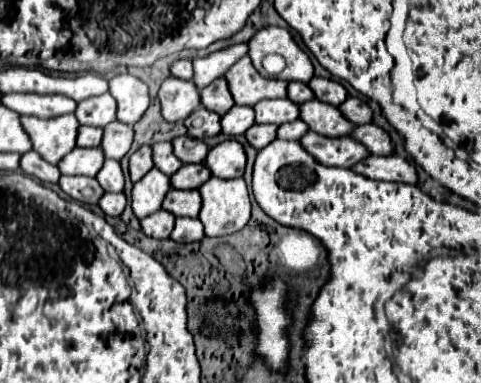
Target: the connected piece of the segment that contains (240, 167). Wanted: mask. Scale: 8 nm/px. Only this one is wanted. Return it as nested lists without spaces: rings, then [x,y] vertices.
[[[227,139],[209,151],[205,165],[211,169],[215,177],[233,179],[233,177],[243,177],[245,161],[247,157],[241,143],[235,139]]]

